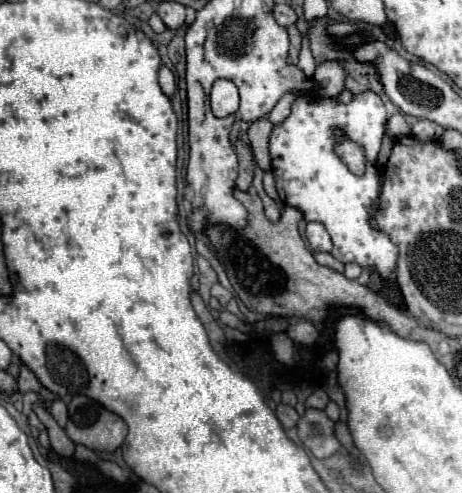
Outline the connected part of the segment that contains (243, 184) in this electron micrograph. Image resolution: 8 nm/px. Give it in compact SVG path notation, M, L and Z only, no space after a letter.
M243 141L235 143L235 151L239 157L239 177L237 177L237 187L241 191L247 191L253 181L253 153L251 147Z

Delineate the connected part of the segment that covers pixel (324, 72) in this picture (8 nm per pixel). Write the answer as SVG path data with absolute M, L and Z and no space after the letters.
M323 61L317 65L315 71L315 81L319 81L321 91L327 97L335 97L337 93L343 91L347 79L347 69L343 67L341 61Z

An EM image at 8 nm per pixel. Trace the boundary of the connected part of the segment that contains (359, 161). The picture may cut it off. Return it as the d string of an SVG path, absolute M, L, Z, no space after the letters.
M333 129L333 139L335 139L335 153L349 167L349 171L355 175L363 175L367 161L365 149L359 143L351 141L343 129Z

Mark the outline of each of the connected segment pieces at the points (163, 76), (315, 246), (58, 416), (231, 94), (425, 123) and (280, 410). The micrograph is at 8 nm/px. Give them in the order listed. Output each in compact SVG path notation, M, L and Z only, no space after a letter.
M161 65L159 69L159 83L161 83L161 89L171 97L175 91L175 77L167 65Z
M307 223L307 229L305 229L305 237L311 245L311 251L331 251L331 237L327 233L327 229L321 225L321 223Z
M55 399L51 403L49 411L51 411L53 419L59 423L59 427L65 427L65 423L67 423L67 407L65 407L65 403L61 399Z
M229 79L215 81L209 97L215 117L229 117L239 107L239 91L237 91L235 83Z
M419 119L419 121L413 125L411 135L413 135L415 139L419 139L419 141L433 141L433 137L439 139L439 137L443 135L443 131L445 131L445 129L443 129L441 125L437 125L437 123L429 121L429 119Z
M279 405L277 407L277 417L279 417L279 421L281 421L281 425L285 427L285 429L291 429L291 427L295 427L297 425L297 421L299 421L299 415L297 415L297 411L293 409L293 407L289 407L289 405Z

